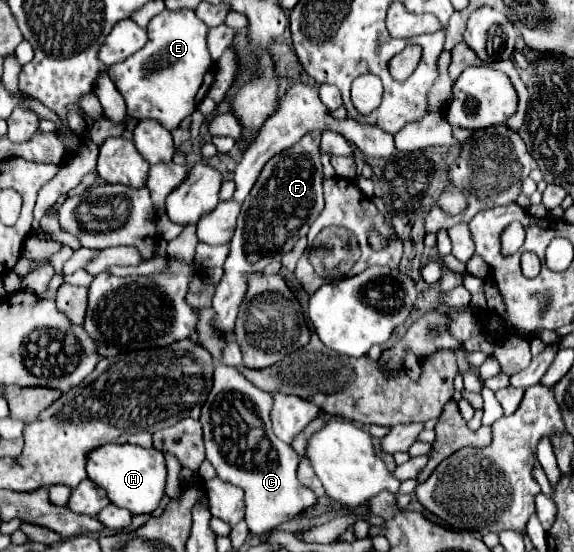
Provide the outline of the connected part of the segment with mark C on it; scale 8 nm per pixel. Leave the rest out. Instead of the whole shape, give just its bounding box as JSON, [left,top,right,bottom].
[200,364,316,536]

